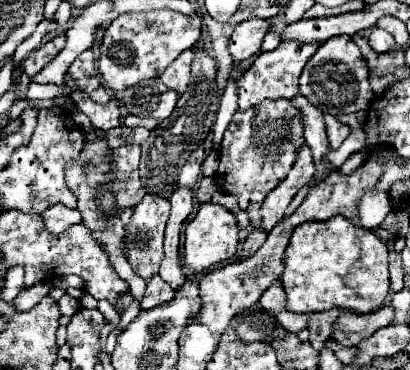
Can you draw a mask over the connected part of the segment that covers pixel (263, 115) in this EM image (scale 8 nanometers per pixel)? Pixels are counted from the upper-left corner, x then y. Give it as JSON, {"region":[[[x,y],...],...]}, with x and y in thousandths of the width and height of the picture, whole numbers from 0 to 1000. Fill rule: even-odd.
{"region":[[[705,268],[641,273],[602,300],[578,300],[544,365],[539,386],[539,435],[524,473],[524,489],[539,500],[549,522],[578,532],[583,559],[607,581],[612,608],[632,614],[637,597],[617,597],[632,586],[632,559],[651,522],[671,511],[710,457],[729,386],[739,386],[734,316],[724,316],[724,295]]]}

